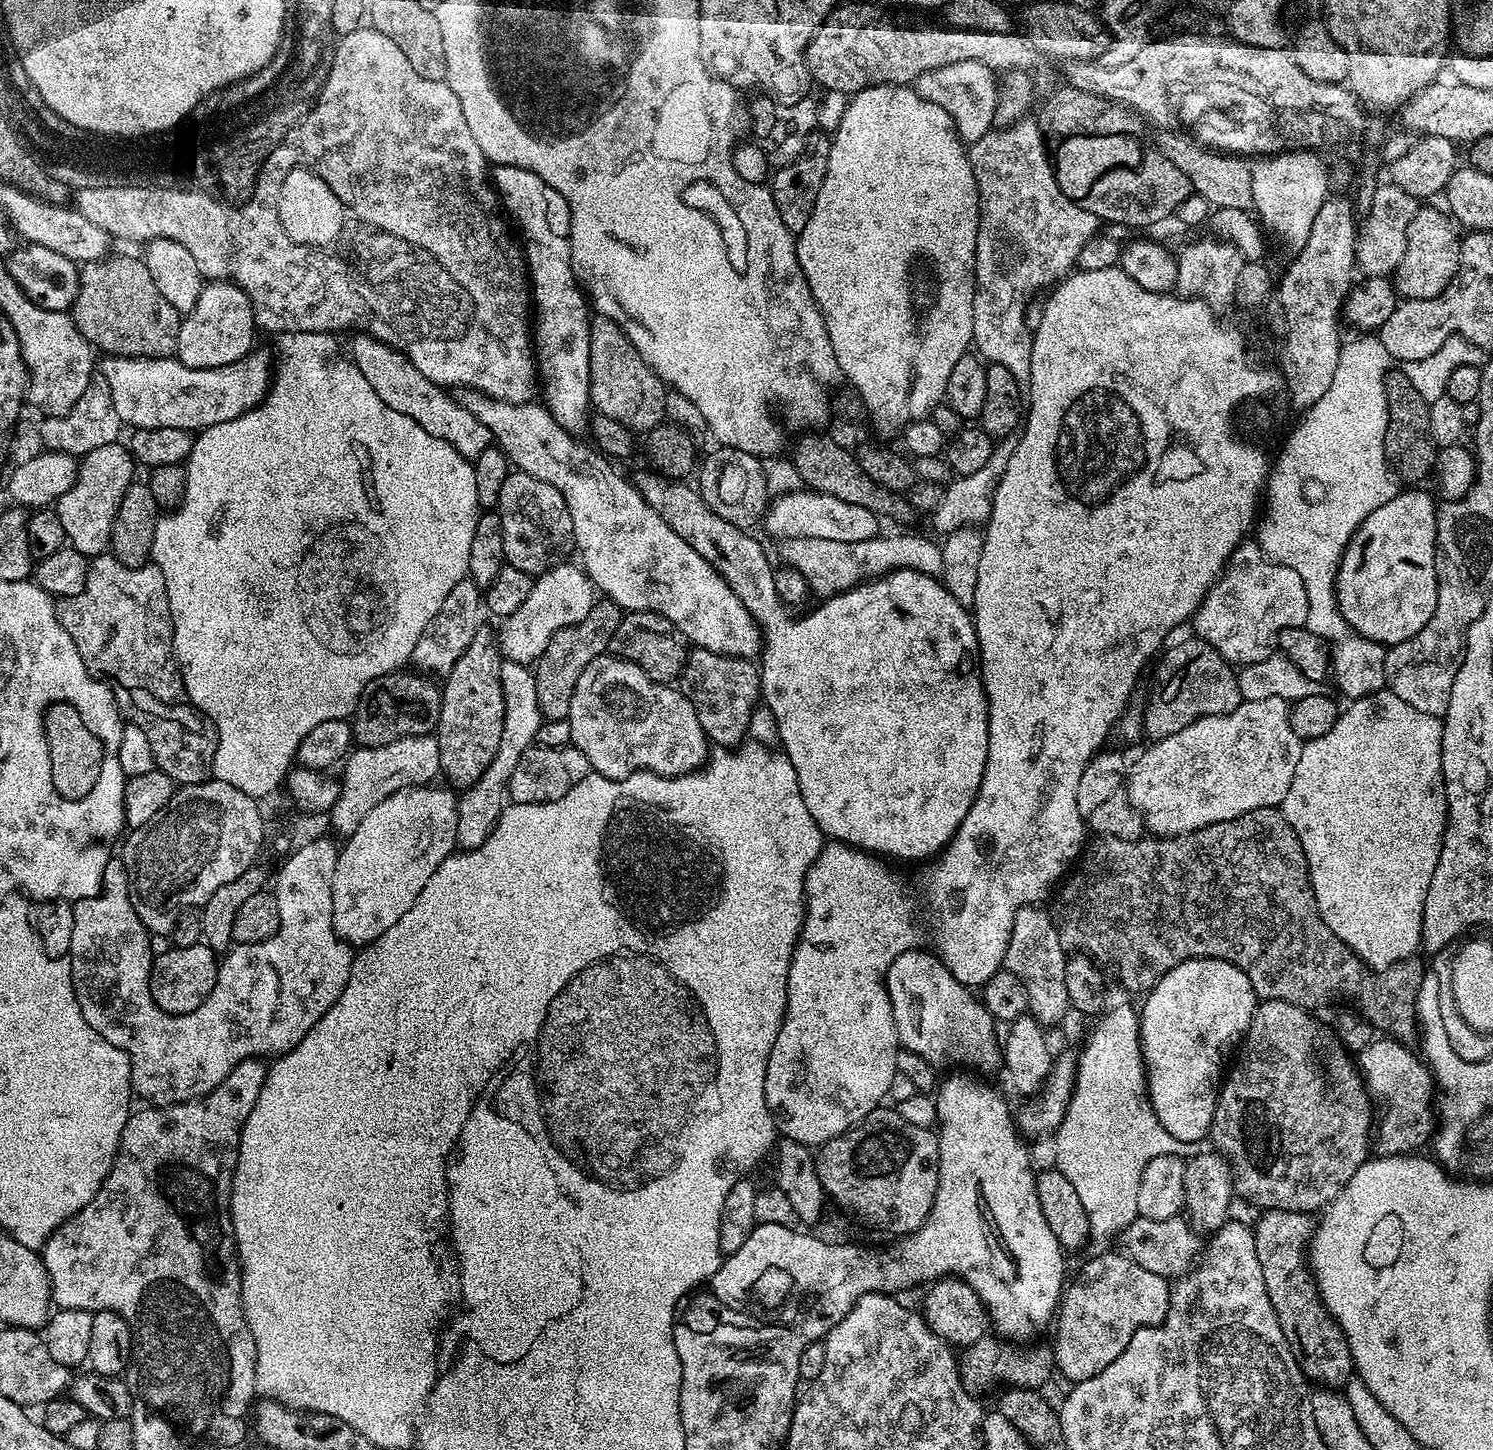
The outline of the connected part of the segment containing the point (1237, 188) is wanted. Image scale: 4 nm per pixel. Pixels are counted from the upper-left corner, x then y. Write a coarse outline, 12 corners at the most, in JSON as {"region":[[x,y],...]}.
{"region":[[1160,132],[1159,151],[1213,209],[1251,209],[1252,167],[1239,155]]}

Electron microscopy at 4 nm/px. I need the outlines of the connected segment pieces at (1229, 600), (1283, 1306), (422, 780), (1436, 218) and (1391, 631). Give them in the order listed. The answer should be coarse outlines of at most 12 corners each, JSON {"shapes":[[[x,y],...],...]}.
{"shapes":[[[1259,543],[1232,551],[1195,635],[1232,666],[1305,627],[1306,586]],[[1314,1220],[1254,1224],[1266,1294],[1309,1381],[1353,1379],[1346,1334],[1306,1259]],[[435,735],[356,746],[343,761],[338,809],[375,806],[433,783]],[[1417,207],[1394,273],[1410,300],[1442,294],[1460,265],[1447,211]],[[1397,491],[1350,538],[1342,618],[1391,646],[1438,602],[1437,501]]]}

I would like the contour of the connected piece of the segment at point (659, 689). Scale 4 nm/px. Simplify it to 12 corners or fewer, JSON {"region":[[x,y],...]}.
{"region":[[601,654],[568,704],[595,775],[685,776],[709,759],[691,702]]}

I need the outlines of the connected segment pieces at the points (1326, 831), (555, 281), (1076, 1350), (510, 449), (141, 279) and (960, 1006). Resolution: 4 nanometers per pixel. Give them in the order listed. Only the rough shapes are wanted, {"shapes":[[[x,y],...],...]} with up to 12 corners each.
{"shapes":[[[1389,690],[1303,741],[1282,811],[1374,970],[1420,937],[1444,722]],[[535,172],[490,176],[522,232],[537,343],[592,336],[571,200]],[[1128,1255],[1086,1261],[1054,1320],[1059,1375],[1106,1370],[1168,1313]],[[485,399],[513,469],[561,496],[607,599],[752,658],[762,633],[635,483],[576,469],[543,403]],[[143,259],[80,268],[70,309],[104,354],[175,357],[181,309]],[[898,954],[899,1047],[999,1069],[998,1021],[939,956]]]}

